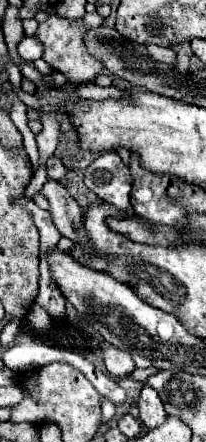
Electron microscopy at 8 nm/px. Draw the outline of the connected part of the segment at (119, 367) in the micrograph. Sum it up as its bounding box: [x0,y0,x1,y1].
[102,343,134,379]

